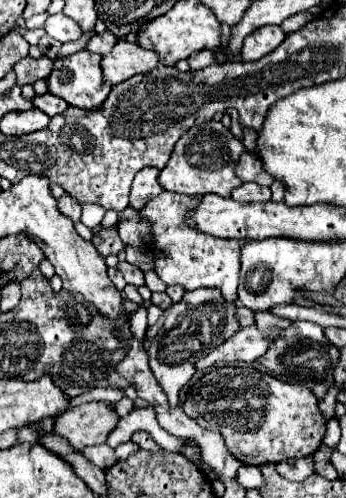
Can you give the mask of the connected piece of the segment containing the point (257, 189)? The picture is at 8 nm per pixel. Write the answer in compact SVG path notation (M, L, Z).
M253 182L241 184L231 192L231 198L237 202L267 202L271 198L271 190L265 186L257 186Z

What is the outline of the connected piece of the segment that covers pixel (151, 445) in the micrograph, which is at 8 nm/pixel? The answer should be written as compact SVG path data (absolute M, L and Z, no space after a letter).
M135 432L135 434L131 436L131 442L135 442L139 448L149 450L149 452L159 452L159 450L161 450L159 444L153 440L149 432Z

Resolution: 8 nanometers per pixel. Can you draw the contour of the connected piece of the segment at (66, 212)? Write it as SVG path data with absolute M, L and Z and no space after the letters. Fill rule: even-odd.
M63 194L63 196L59 198L59 202L57 202L57 208L63 212L63 216L71 218L73 222L79 222L79 218L81 218L81 206L77 204L75 198Z

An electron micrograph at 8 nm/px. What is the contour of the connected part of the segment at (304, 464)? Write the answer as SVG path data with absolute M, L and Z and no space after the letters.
M305 456L305 458L297 458L297 460L285 460L277 464L277 472L291 482L301 482L307 476L313 474L313 458Z

